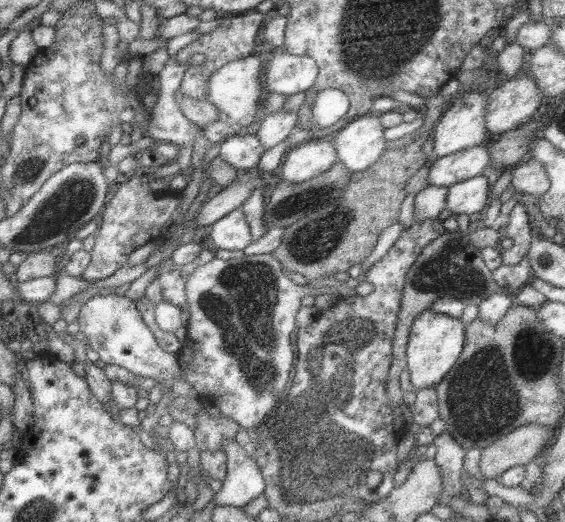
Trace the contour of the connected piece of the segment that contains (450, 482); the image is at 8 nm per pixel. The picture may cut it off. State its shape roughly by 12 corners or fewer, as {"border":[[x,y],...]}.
{"border":[[444,430],[432,439],[442,478],[436,504],[461,495],[464,449]]}

